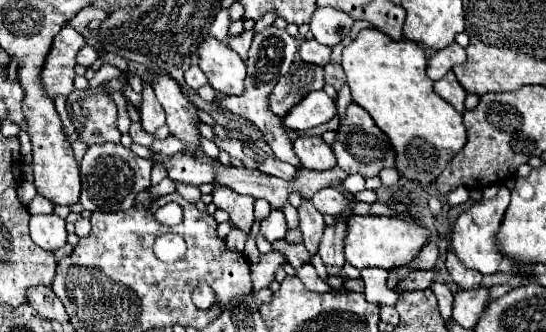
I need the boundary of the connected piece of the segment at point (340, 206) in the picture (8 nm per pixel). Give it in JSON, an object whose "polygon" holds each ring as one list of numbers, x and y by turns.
{"polygon":[[323,187,319,189,313,197,311,197,313,205,321,211,321,213,327,213,327,215,339,215,345,207,347,207,347,199,343,197,343,193,339,189,333,189,333,187]]}

